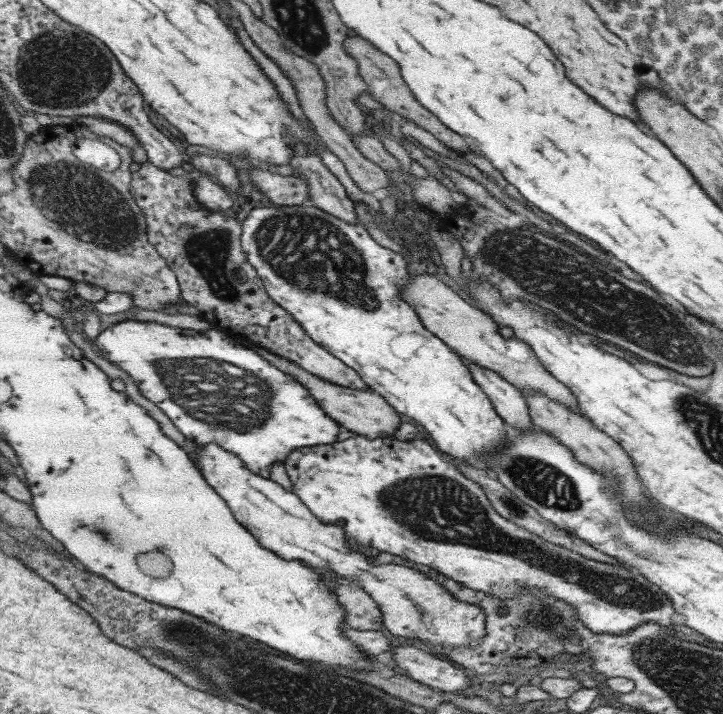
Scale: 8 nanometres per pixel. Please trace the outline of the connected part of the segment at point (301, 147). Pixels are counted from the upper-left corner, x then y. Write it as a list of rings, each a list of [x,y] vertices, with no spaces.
[[[301,141],[294,144],[294,157],[290,166],[300,172],[309,185],[312,202],[317,208],[329,211],[335,218],[357,224],[355,201],[350,200],[345,192],[345,186],[339,178],[327,169],[319,155],[310,153],[310,148]]]

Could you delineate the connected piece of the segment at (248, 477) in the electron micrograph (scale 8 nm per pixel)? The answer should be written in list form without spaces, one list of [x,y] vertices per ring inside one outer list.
[[[217,444],[197,446],[196,450],[196,456],[200,460],[197,465],[200,466],[204,477],[211,482],[221,498],[232,507],[234,514],[237,514],[236,518],[243,523],[244,527],[252,531],[269,550],[281,555],[281,558],[301,560],[320,571],[327,568],[339,576],[359,584],[377,601],[380,611],[383,613],[384,626],[395,636],[418,638],[418,640],[426,640],[426,642],[432,642],[438,646],[450,646],[450,648],[480,646],[482,638],[486,635],[487,622],[487,615],[480,606],[459,600],[449,592],[442,582],[432,579],[427,573],[421,571],[421,568],[401,566],[400,564],[378,565],[375,560],[365,556],[363,552],[359,552],[348,543],[343,524],[334,525],[323,522],[316,514],[313,514],[313,511],[305,503],[301,502],[301,498],[297,494],[293,494],[293,490],[287,492],[281,484],[267,480],[260,474],[255,474],[249,470],[238,454],[227,452]]]

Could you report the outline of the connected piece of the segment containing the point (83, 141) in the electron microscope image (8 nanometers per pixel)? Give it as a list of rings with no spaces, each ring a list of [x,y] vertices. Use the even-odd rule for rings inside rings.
[[[79,137],[73,142],[73,149],[77,158],[101,170],[115,172],[121,166],[121,156],[117,150],[102,140]]]

